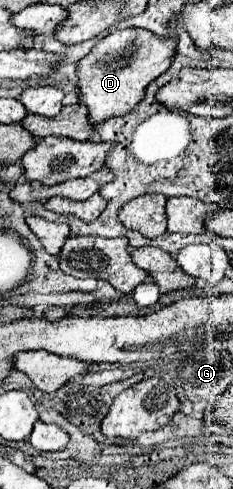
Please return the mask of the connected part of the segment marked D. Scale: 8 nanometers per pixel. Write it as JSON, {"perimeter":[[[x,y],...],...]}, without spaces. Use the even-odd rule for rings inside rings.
{"perimeter":[[[143,28],[115,30],[101,38],[93,50],[77,62],[77,94],[79,102],[87,106],[91,124],[101,124],[113,116],[125,116],[137,108],[145,98],[147,86],[171,66],[175,56],[175,42],[163,40]]]}

